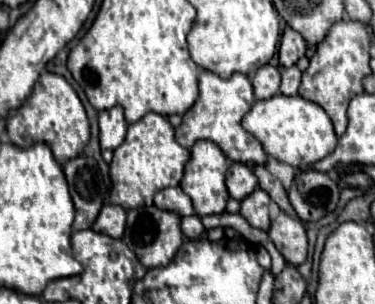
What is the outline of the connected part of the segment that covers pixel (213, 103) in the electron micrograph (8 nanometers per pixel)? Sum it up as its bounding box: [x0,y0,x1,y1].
[176,72,266,166]

